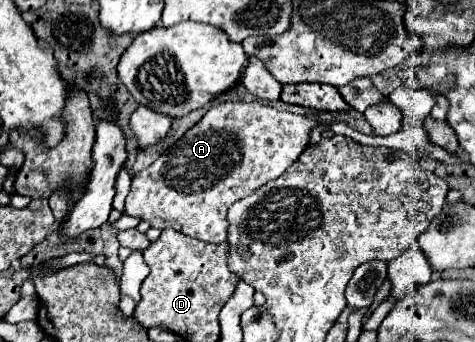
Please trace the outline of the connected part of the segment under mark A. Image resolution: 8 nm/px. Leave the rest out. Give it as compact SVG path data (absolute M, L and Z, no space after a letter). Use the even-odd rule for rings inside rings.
M260 102L214 104L204 118L148 170L142 170L132 178L126 214L140 216L154 228L174 228L198 240L222 244L228 238L228 208L236 200L284 174L310 144L310 132L320 124L326 126L328 122L276 110Z

